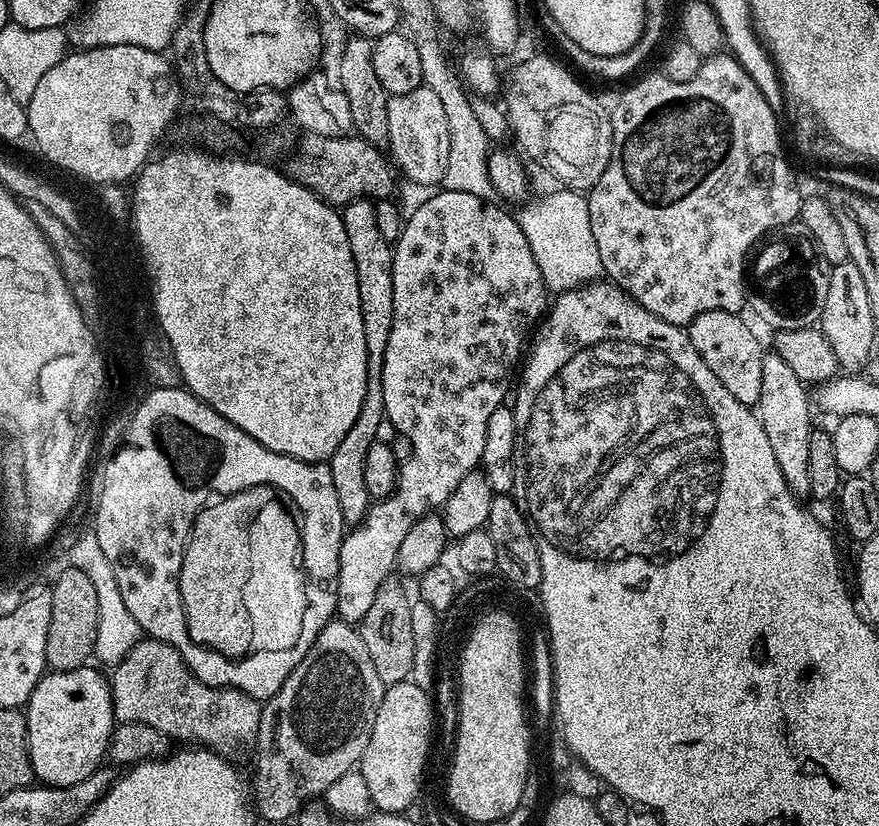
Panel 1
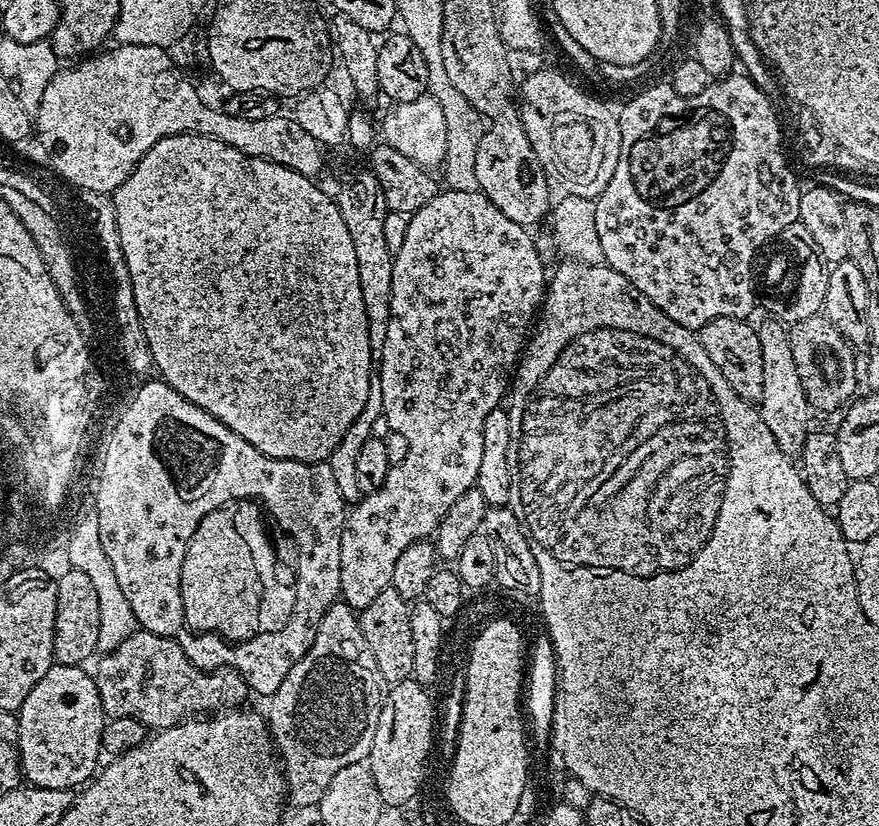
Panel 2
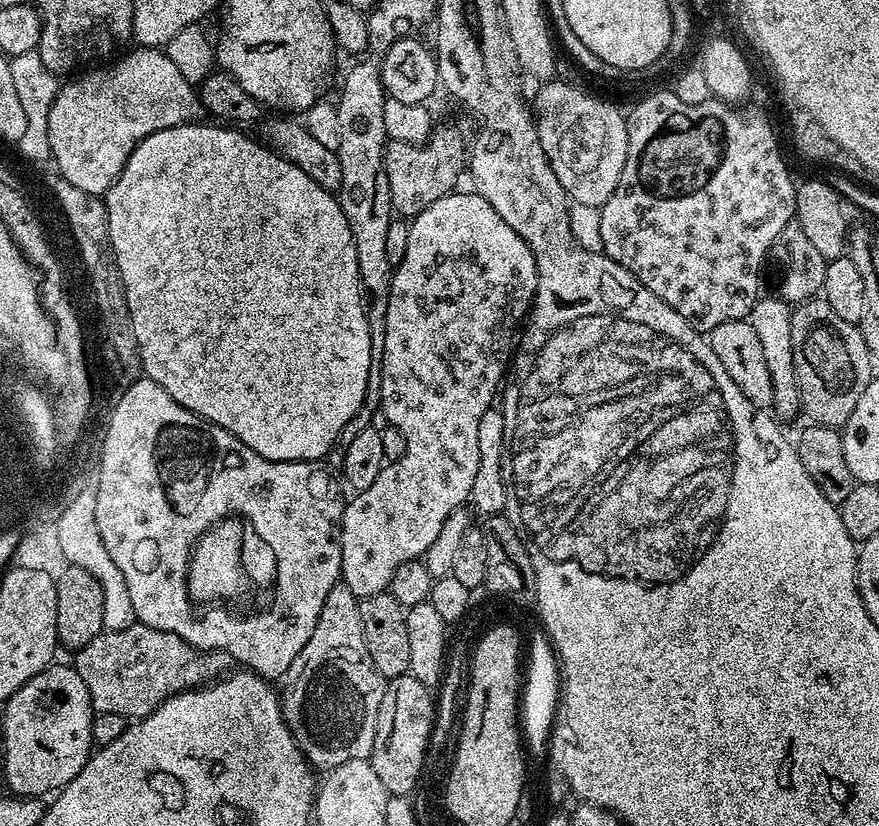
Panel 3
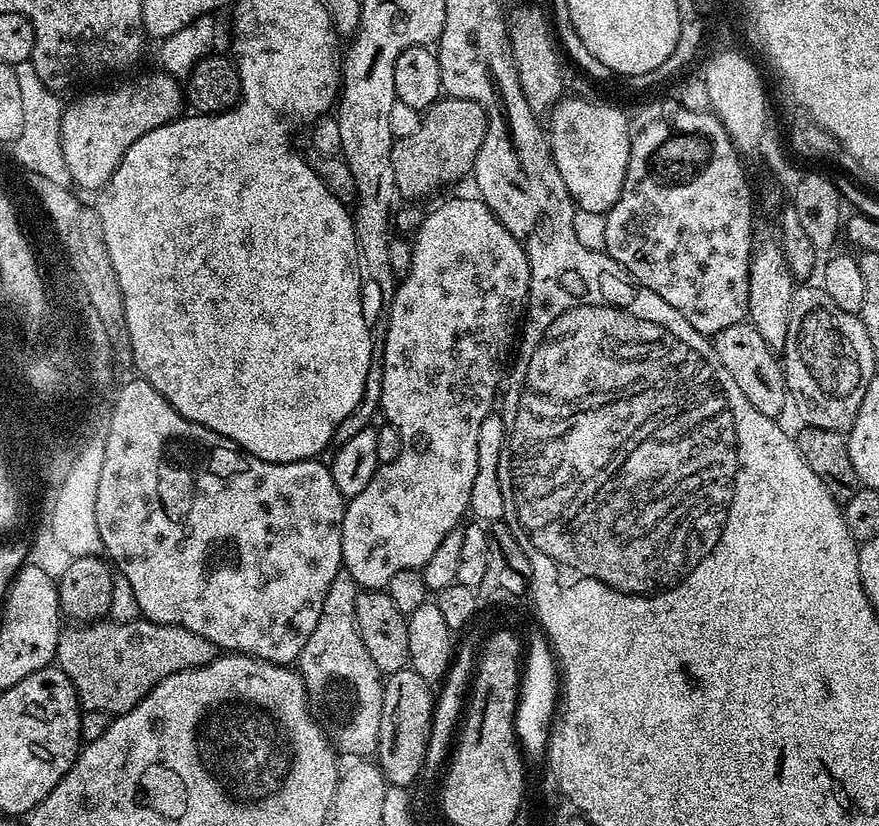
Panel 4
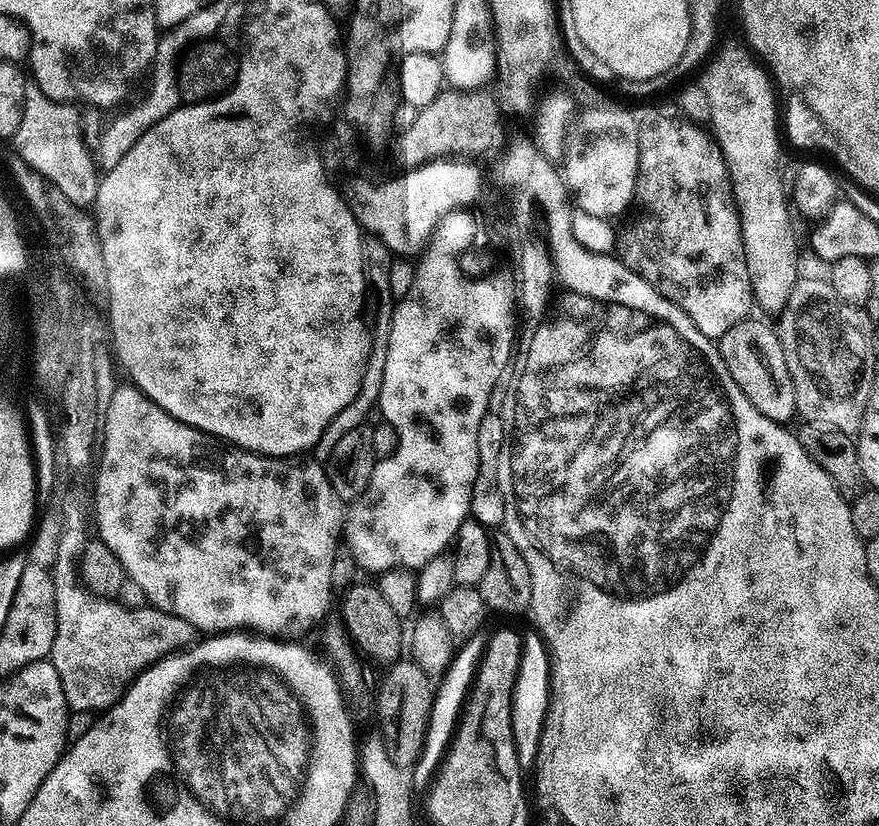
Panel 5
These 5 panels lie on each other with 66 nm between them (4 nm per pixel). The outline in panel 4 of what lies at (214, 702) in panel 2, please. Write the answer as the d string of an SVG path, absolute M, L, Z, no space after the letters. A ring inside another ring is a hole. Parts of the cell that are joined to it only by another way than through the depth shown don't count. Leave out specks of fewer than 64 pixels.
M105 618L85 623L83 626L68 627L65 627L60 633L55 663L72 679L72 684L80 699L81 709L89 714L128 712L156 683L169 676L171 672L181 672L187 668L197 668L203 664L209 664L218 655L218 649L214 642L210 642L182 626L156 624L153 620L143 618L137 618L125 624Z

